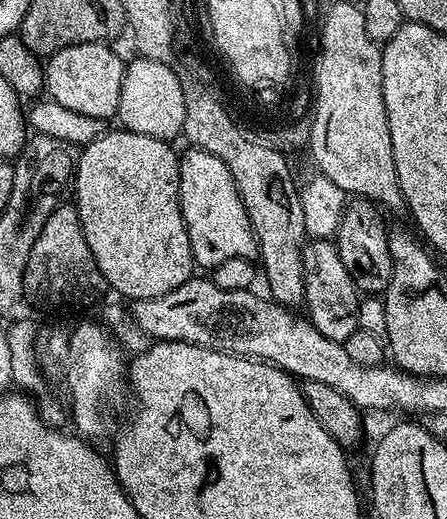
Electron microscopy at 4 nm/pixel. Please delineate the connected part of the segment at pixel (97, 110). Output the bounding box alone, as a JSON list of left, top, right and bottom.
[44,42,126,122]

